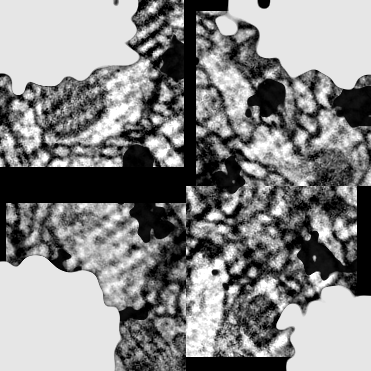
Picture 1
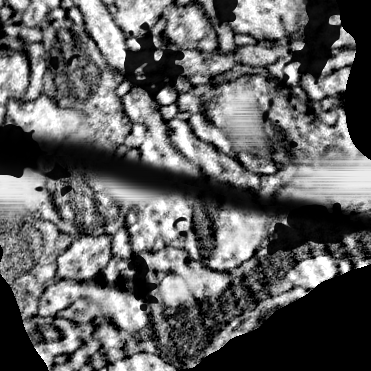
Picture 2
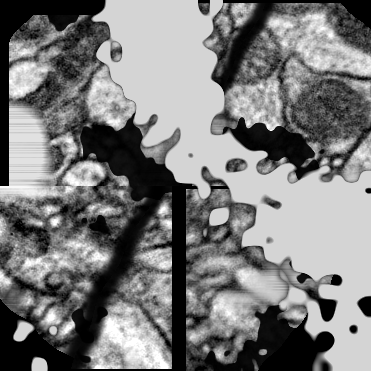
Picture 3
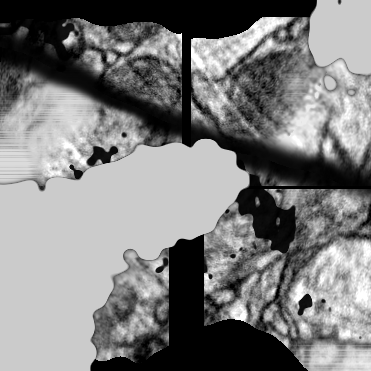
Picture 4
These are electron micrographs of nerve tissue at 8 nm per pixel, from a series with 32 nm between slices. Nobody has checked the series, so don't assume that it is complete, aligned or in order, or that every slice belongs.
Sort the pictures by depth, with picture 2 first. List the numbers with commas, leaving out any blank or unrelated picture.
2, 3, 4, 1

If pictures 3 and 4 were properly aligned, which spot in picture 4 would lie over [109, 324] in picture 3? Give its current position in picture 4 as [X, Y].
[325, 282]

